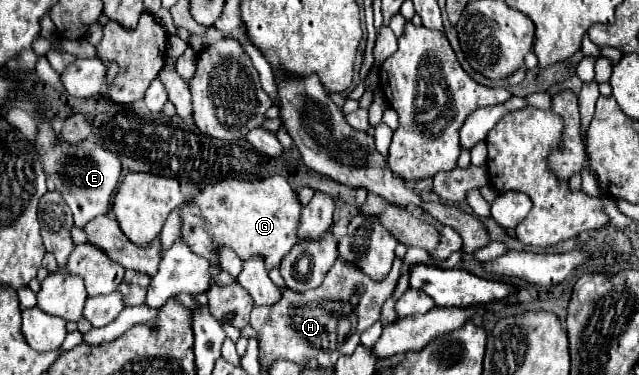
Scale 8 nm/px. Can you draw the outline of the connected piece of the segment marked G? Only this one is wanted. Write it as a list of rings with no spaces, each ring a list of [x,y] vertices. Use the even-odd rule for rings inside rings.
[[[273,175],[273,177],[261,179],[261,181],[225,179],[217,185],[205,187],[191,203],[185,203],[181,207],[181,213],[179,213],[181,215],[181,241],[187,243],[195,255],[199,255],[211,263],[211,279],[221,271],[217,255],[215,255],[221,247],[233,249],[241,261],[247,261],[251,257],[263,257],[267,271],[271,271],[273,267],[279,267],[281,259],[297,243],[295,231],[297,231],[301,209],[303,207],[299,203],[295,191],[287,183],[287,179],[283,179],[281,175]]]

